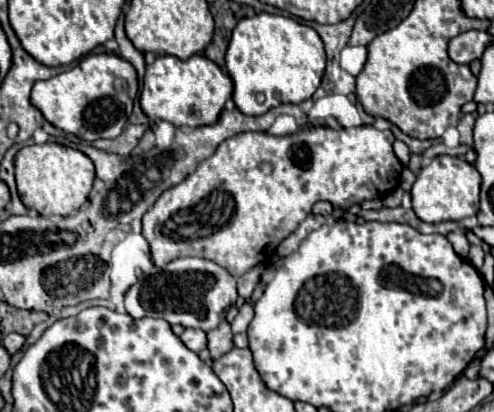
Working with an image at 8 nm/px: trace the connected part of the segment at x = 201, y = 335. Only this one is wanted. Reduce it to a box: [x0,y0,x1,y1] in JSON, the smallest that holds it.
[180,329,208,351]

